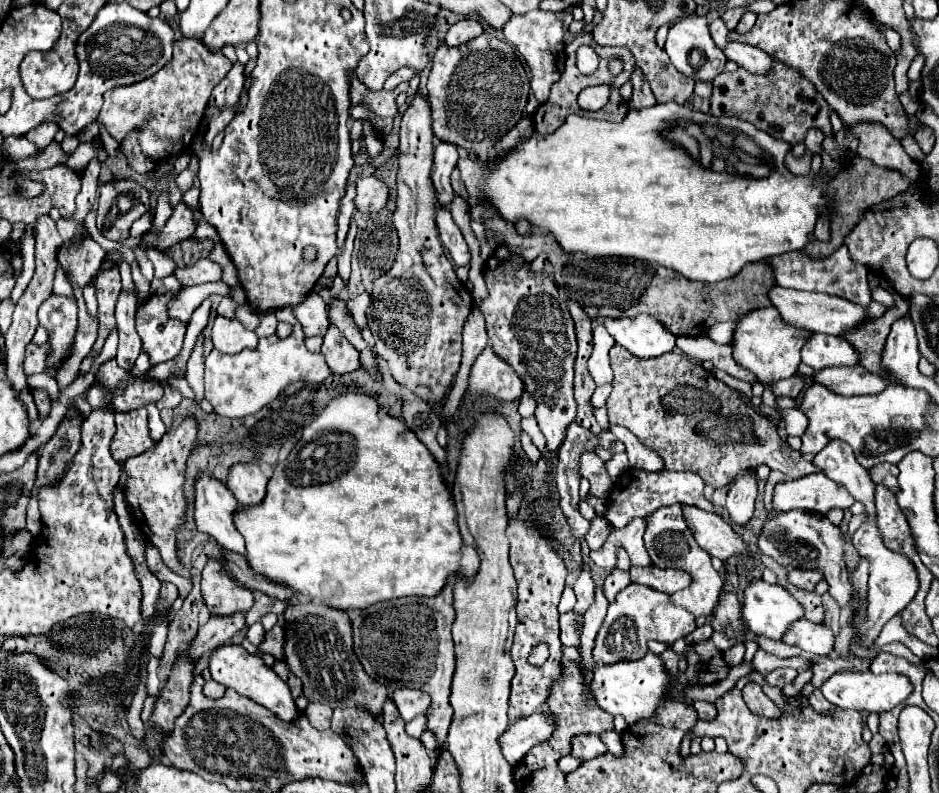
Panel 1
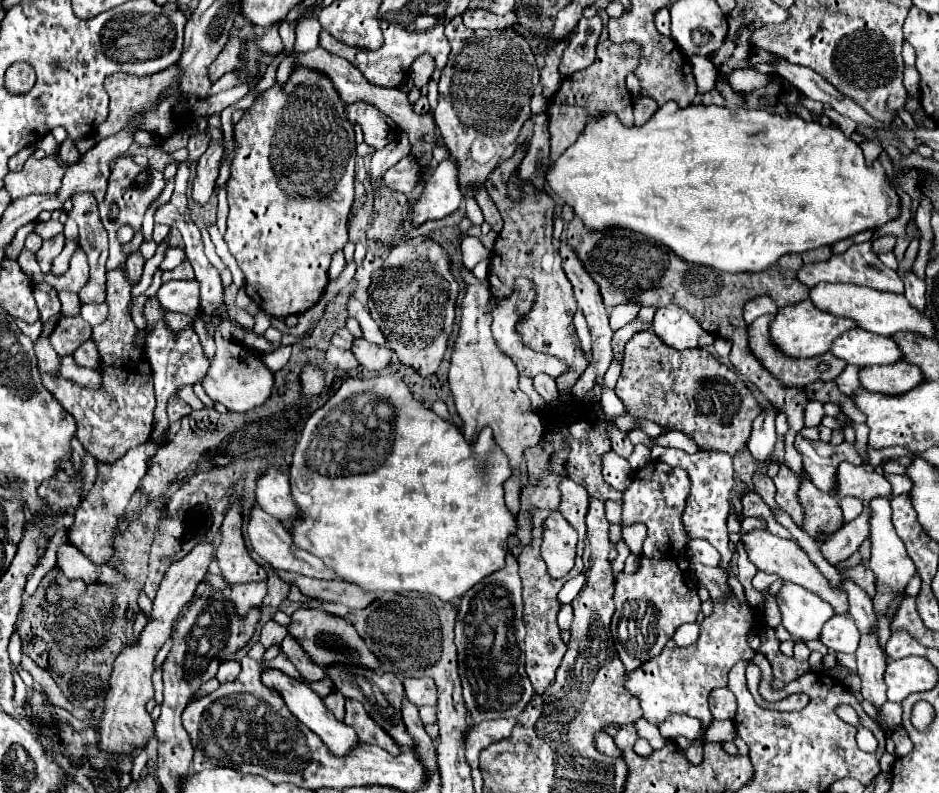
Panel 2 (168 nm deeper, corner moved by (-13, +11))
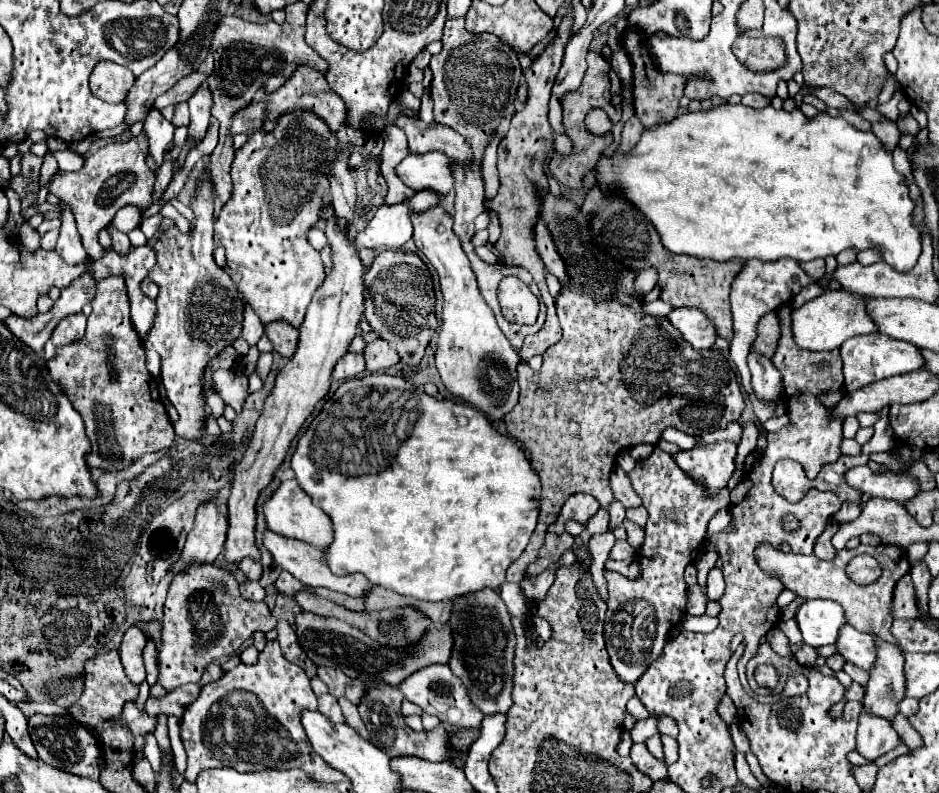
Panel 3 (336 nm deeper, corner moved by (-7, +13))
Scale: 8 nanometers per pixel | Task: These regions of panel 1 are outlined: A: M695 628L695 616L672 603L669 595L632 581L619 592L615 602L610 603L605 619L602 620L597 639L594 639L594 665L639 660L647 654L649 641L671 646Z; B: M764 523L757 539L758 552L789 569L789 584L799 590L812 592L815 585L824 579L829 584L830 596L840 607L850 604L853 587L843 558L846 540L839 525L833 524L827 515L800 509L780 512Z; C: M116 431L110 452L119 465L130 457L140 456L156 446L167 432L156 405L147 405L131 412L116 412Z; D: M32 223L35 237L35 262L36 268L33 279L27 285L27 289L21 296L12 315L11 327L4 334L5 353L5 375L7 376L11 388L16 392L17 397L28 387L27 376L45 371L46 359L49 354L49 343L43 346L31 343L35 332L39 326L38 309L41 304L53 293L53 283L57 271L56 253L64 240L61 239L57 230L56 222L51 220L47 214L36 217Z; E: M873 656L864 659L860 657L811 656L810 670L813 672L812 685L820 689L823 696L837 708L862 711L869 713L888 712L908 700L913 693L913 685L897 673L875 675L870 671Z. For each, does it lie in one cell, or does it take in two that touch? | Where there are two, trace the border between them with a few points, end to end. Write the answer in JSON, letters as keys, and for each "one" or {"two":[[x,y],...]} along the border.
{"A":"one","B":{"two":[[789,570],[793,567],[811,568],[818,571],[823,578]]},"C":{"two":[[146,408],[148,430],[150,436],[156,442]]},"D":{"two":[[30,343],[25,347],[23,356],[23,371],[26,376]]},"E":{"two":[[869,671],[835,671],[820,688]]}}

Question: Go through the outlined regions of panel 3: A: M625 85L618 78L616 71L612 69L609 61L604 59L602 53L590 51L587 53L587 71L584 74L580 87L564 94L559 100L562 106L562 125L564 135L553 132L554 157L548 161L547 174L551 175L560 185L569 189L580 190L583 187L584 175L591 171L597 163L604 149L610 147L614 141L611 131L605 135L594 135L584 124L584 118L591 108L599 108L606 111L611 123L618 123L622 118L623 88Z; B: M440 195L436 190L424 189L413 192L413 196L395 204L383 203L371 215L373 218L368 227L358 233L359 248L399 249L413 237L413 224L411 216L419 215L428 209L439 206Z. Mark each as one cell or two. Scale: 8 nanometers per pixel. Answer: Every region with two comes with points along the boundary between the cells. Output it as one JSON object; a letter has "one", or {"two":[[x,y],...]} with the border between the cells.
{"A":{"two":[[565,134],[571,142],[570,152],[563,156],[557,150],[555,151]]},"B":"one"}

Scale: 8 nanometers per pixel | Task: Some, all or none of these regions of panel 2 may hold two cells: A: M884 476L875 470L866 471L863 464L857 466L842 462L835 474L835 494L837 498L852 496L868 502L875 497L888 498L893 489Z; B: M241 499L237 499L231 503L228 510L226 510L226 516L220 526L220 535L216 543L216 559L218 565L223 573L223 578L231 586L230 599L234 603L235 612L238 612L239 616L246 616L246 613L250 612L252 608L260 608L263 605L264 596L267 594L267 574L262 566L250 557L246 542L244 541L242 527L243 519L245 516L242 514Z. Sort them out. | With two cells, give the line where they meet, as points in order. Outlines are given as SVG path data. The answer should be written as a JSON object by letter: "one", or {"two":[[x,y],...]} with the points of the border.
{"A":"one","B":{"two":[[266,580],[256,580],[231,586]]}}

